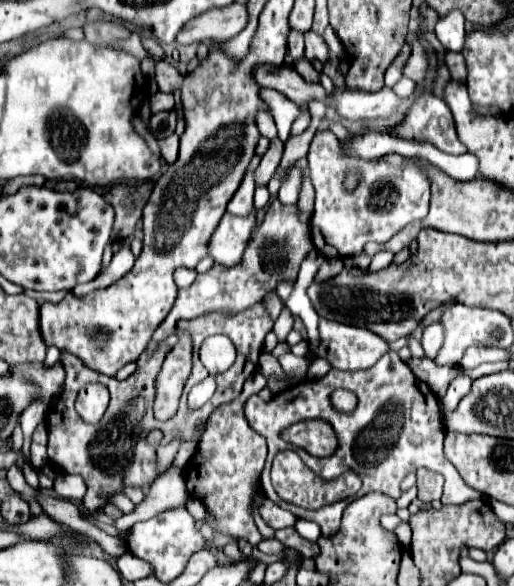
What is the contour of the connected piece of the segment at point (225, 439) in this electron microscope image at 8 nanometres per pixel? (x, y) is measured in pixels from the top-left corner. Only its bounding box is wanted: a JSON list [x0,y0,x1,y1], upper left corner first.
[183,372,267,546]

